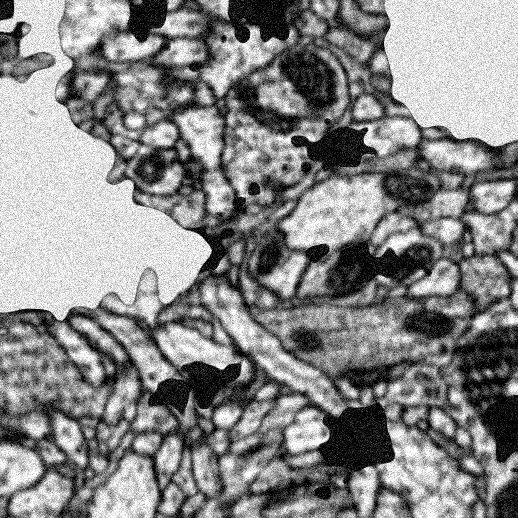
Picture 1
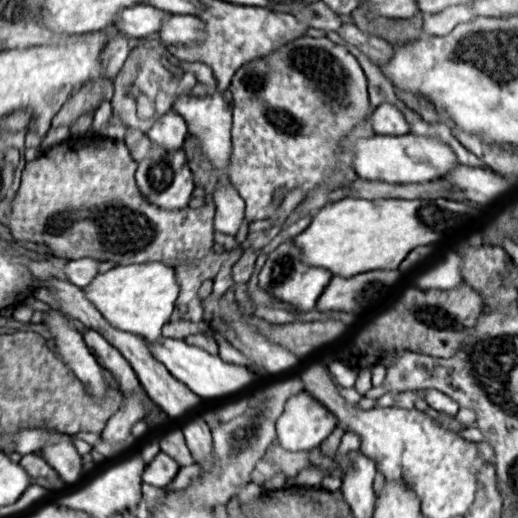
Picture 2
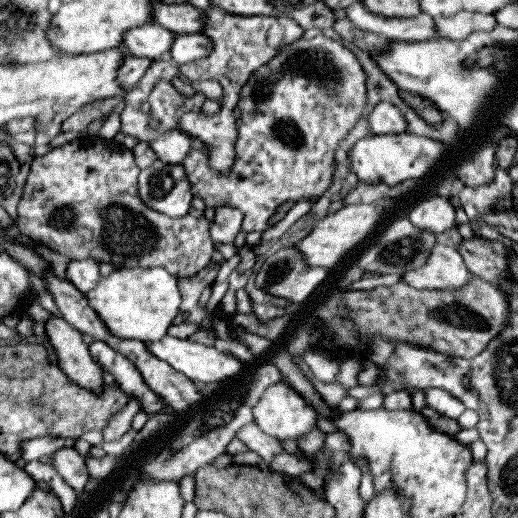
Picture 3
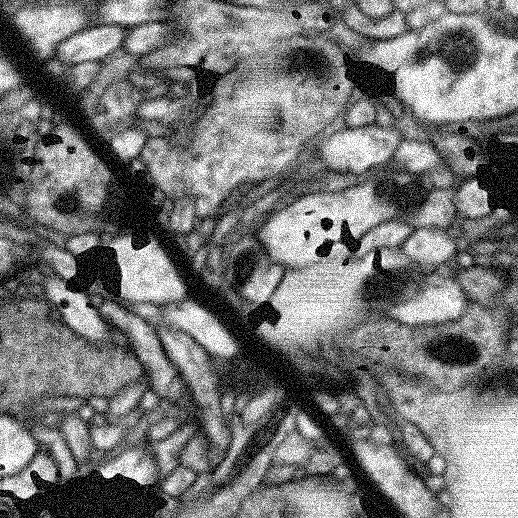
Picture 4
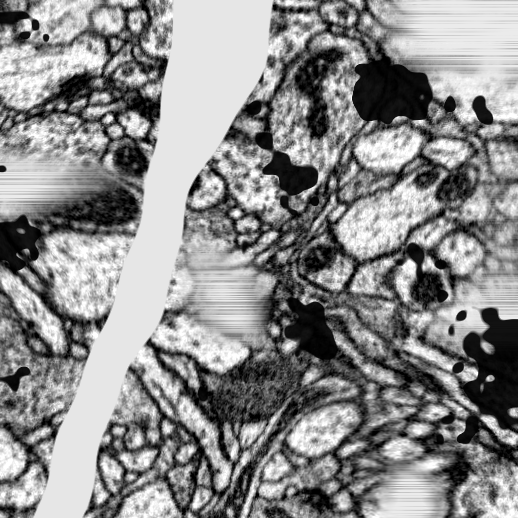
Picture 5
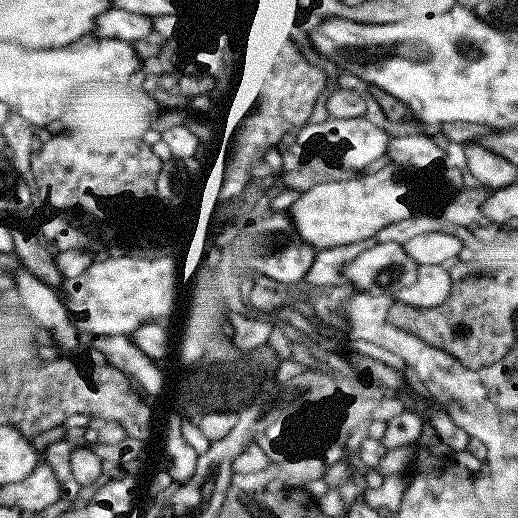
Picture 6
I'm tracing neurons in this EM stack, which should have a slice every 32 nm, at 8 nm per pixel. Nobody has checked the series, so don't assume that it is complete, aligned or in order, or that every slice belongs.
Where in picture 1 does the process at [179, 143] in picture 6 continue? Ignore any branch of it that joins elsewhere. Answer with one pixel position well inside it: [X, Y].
[163, 135]

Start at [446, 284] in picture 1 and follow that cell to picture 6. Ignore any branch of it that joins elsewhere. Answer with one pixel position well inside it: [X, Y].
[434, 283]

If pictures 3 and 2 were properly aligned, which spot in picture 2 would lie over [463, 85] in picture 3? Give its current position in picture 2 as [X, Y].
[451, 81]

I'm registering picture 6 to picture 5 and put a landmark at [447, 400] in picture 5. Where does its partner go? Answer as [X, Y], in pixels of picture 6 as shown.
[398, 391]

